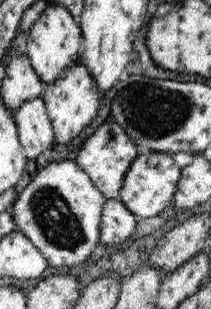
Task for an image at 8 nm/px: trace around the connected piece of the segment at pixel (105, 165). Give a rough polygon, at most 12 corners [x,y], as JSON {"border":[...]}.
{"border":[[118,123],[101,125],[76,164],[106,200],[120,200],[139,147]]}

